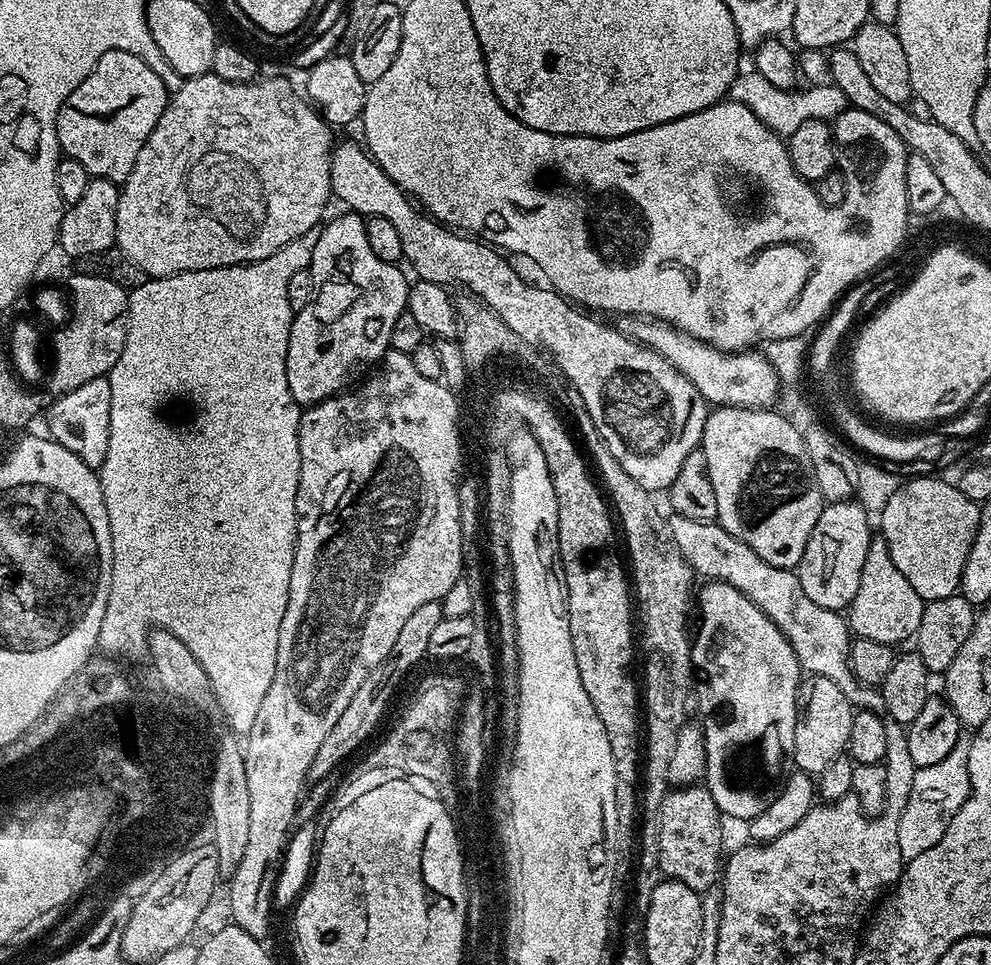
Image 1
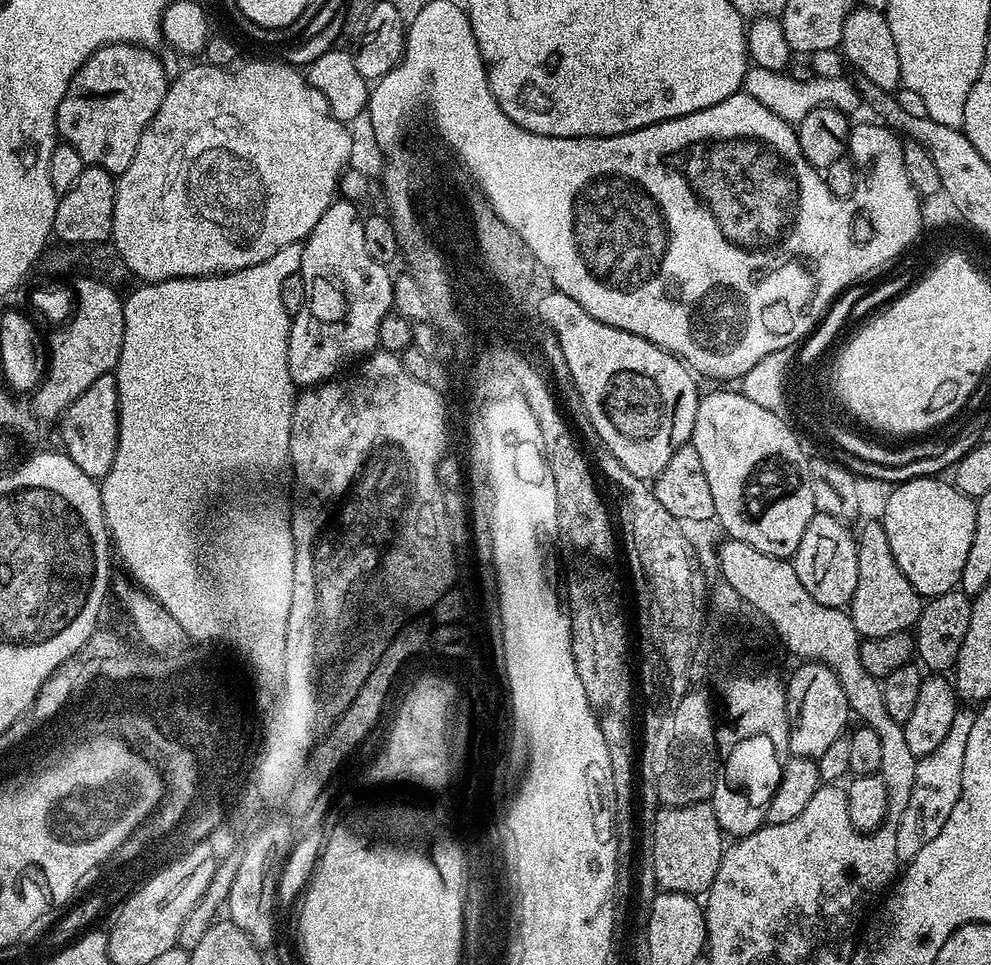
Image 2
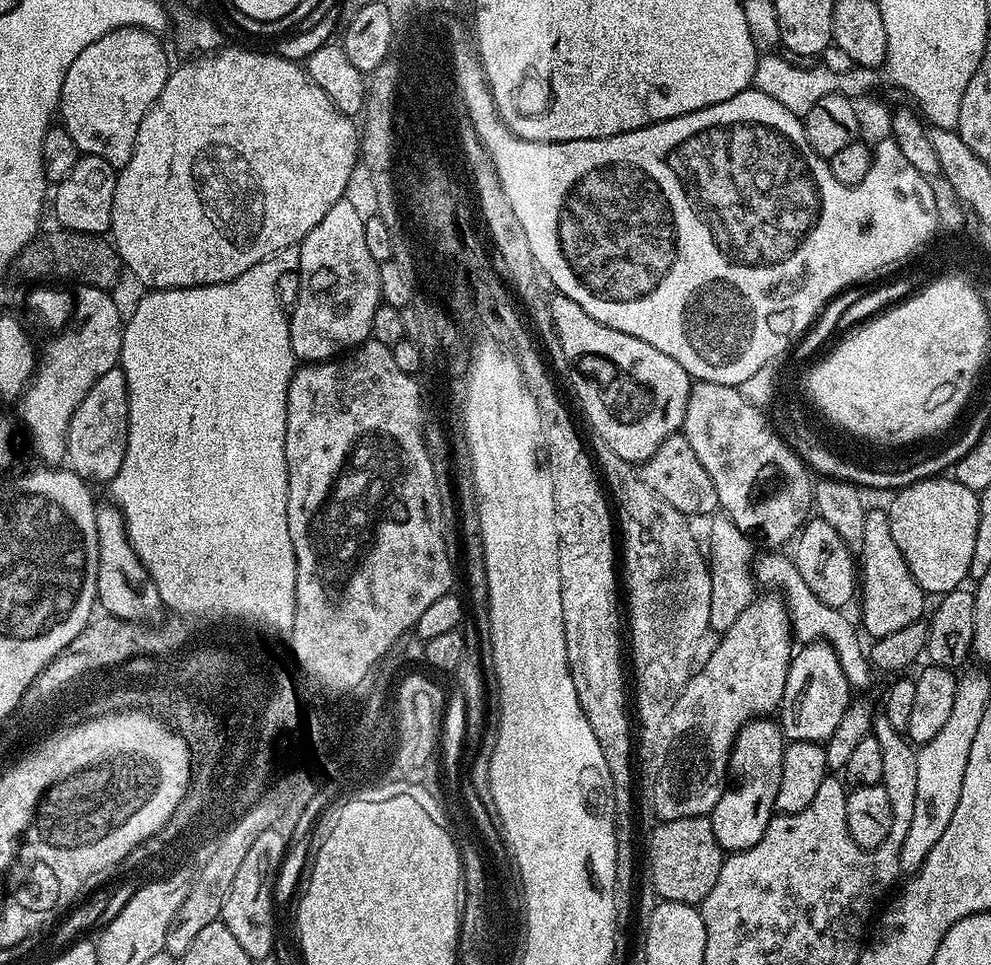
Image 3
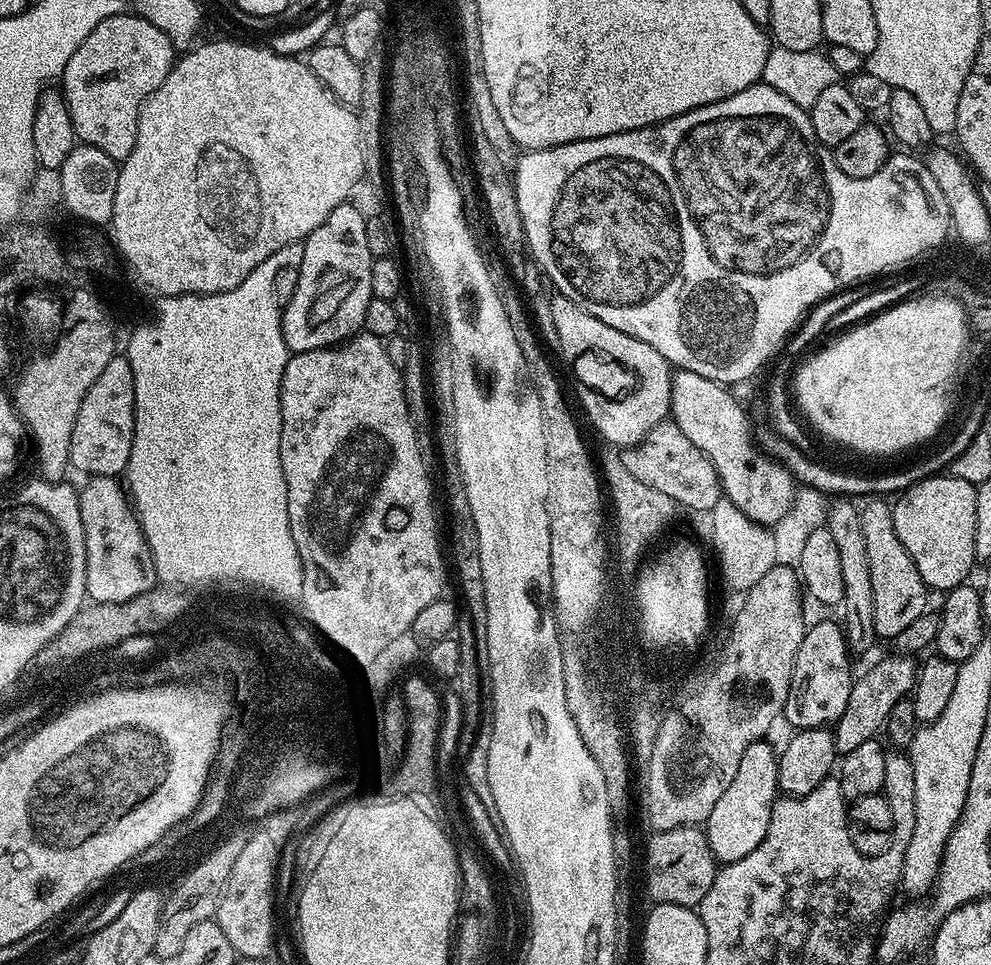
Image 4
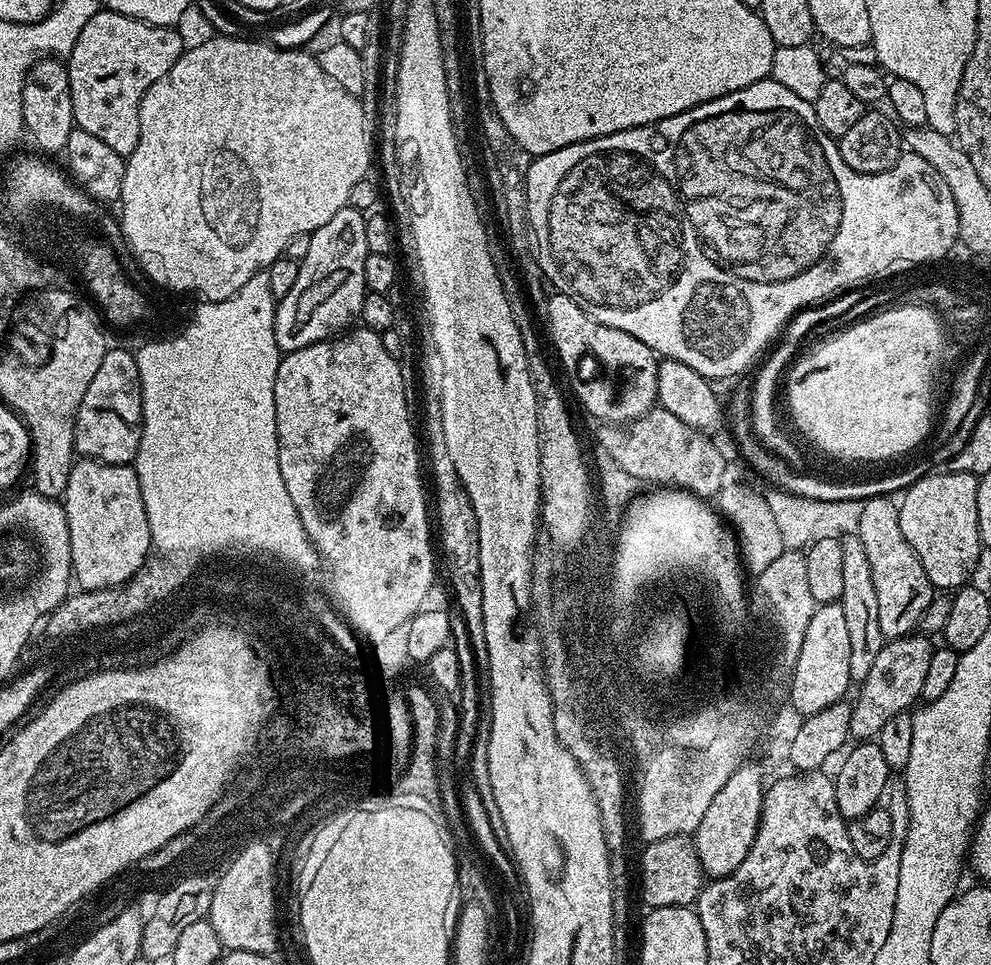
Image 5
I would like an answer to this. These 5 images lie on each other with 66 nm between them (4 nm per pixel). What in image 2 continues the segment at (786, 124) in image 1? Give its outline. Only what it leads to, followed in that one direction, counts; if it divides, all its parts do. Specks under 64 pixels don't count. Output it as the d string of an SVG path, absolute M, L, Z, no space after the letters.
M755 66L749 67L747 74L744 75L743 91L750 98L758 98L766 110L774 110L778 118L787 120L789 124L796 126L810 110L815 108L829 107L836 108L845 114L853 114L862 108L860 91L856 89L855 83L844 76L836 78L820 77L813 75L812 80L799 80L796 76L788 76L787 71L775 72Z

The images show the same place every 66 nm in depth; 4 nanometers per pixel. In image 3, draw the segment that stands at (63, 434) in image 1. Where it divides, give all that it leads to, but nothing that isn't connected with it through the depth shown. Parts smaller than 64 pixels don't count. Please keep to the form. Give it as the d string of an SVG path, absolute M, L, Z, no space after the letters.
M117 366L106 370L106 374L102 374L102 378L94 382L94 386L90 386L90 394L82 398L78 410L74 410L74 418L70 418L70 430L66 434L67 467L85 482L107 485L114 478L114 474L118 474L122 458L126 458L127 441L126 374Z

